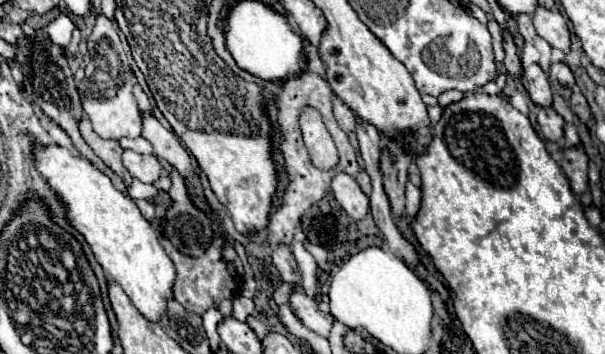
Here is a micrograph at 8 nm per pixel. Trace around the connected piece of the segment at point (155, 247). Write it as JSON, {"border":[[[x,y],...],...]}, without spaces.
{"border":[[[35,144],[33,154],[37,170],[67,204],[67,218],[85,236],[97,262],[107,272],[107,278],[115,280],[125,290],[133,306],[149,322],[161,322],[161,318],[167,314],[167,300],[173,298],[177,272],[175,264],[161,246],[157,232],[141,216],[135,202],[127,194],[119,192],[111,180],[89,160],[71,154],[67,148]]]}

